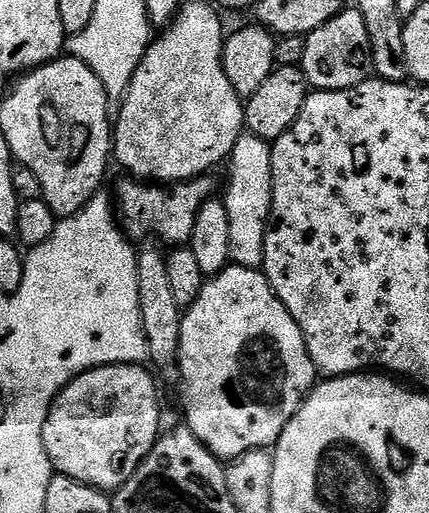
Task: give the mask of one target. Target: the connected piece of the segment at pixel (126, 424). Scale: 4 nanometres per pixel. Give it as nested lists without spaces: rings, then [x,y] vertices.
[[[105,364],[103,368],[93,368],[91,372],[85,372],[83,376],[76,377],[54,399],[54,403],[51,404],[50,412],[44,422],[42,441],[46,447],[46,453],[50,455],[50,463],[54,465],[61,475],[76,478],[88,486],[102,489],[103,492],[113,493],[115,490],[122,488],[124,482],[128,482],[128,478],[132,478],[132,474],[136,474],[136,470],[142,465],[142,459],[154,448],[154,443],[158,440],[160,435],[158,423],[162,420],[162,412],[158,409],[158,388],[154,385],[155,377],[149,371],[146,373],[144,369],[145,367],[142,364]]]

